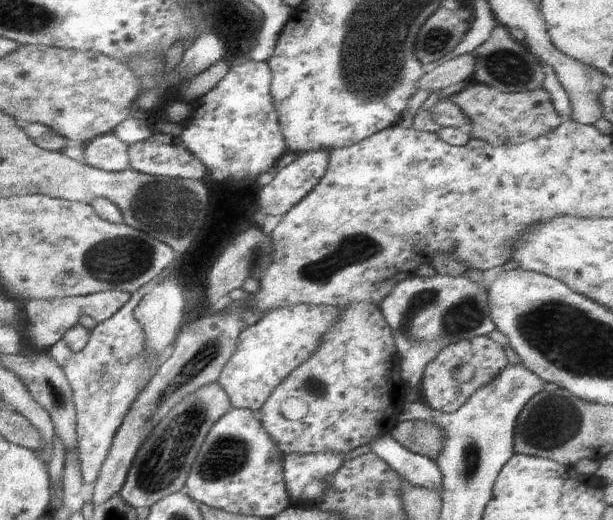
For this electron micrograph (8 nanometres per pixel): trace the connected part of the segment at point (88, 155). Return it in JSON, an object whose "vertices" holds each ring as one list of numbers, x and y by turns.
{"vertices":[[113,133,102,134,84,145,85,163,90,167,121,172,130,169,129,147]]}

